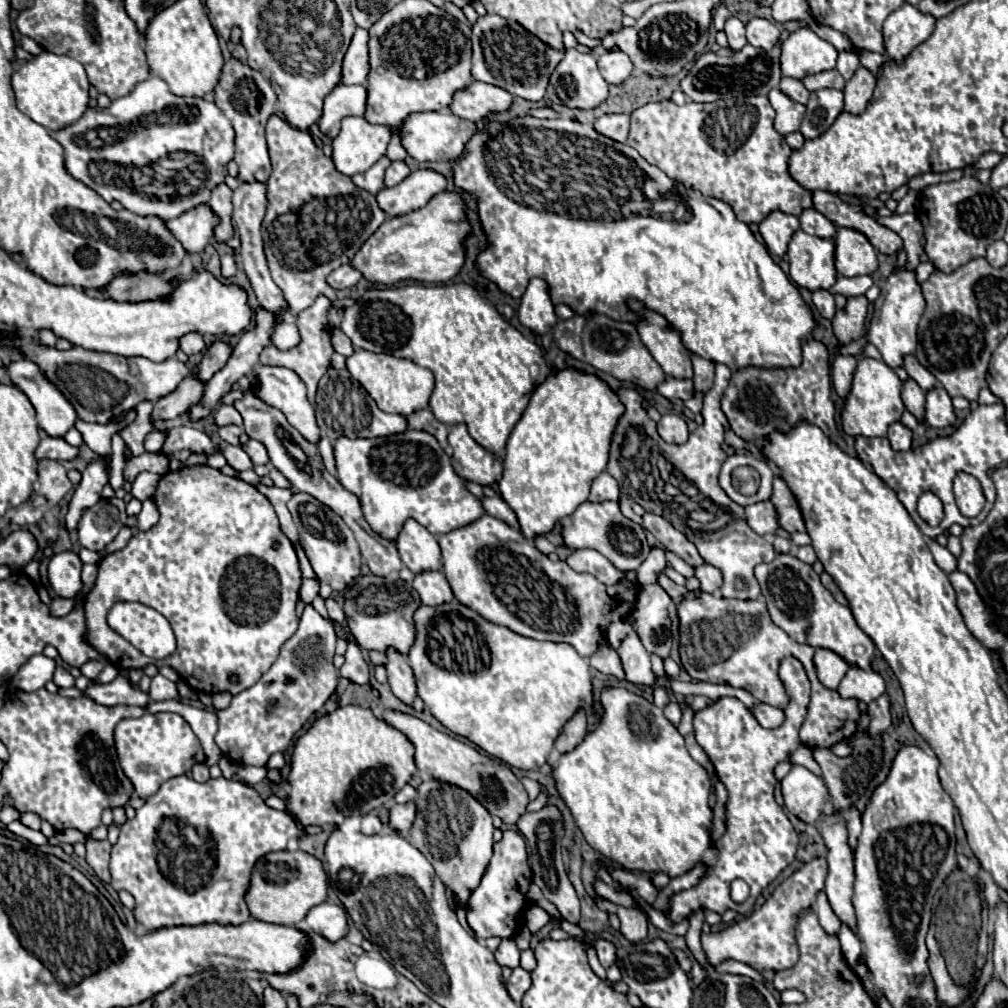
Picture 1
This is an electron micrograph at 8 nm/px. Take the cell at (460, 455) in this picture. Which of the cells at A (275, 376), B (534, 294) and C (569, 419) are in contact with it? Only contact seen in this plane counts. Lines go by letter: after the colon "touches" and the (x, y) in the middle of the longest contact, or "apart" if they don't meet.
A: apart
B: apart
C: touches (502, 469)

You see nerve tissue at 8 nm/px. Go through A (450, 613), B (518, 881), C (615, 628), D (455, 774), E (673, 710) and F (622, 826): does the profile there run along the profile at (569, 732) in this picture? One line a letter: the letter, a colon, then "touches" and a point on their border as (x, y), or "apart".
A: touches (563, 726)
B: apart
C: apart
D: apart
E: apart
F: touches (575, 746)

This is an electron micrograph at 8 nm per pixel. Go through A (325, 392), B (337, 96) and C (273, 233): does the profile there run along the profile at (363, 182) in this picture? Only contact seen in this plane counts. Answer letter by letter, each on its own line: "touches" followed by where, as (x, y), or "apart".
A: apart
B: apart
C: touches (360, 187)

